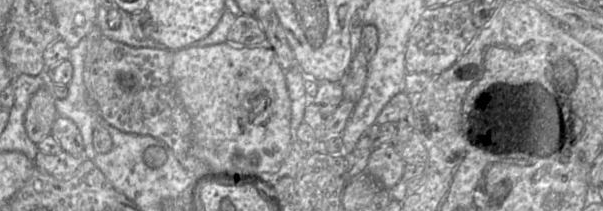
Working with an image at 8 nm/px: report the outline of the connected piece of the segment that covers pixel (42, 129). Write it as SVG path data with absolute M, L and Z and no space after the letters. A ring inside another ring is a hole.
M48 80L31 98L25 113L25 129L29 139L36 145L51 135L52 125L57 117L55 98L48 88Z

